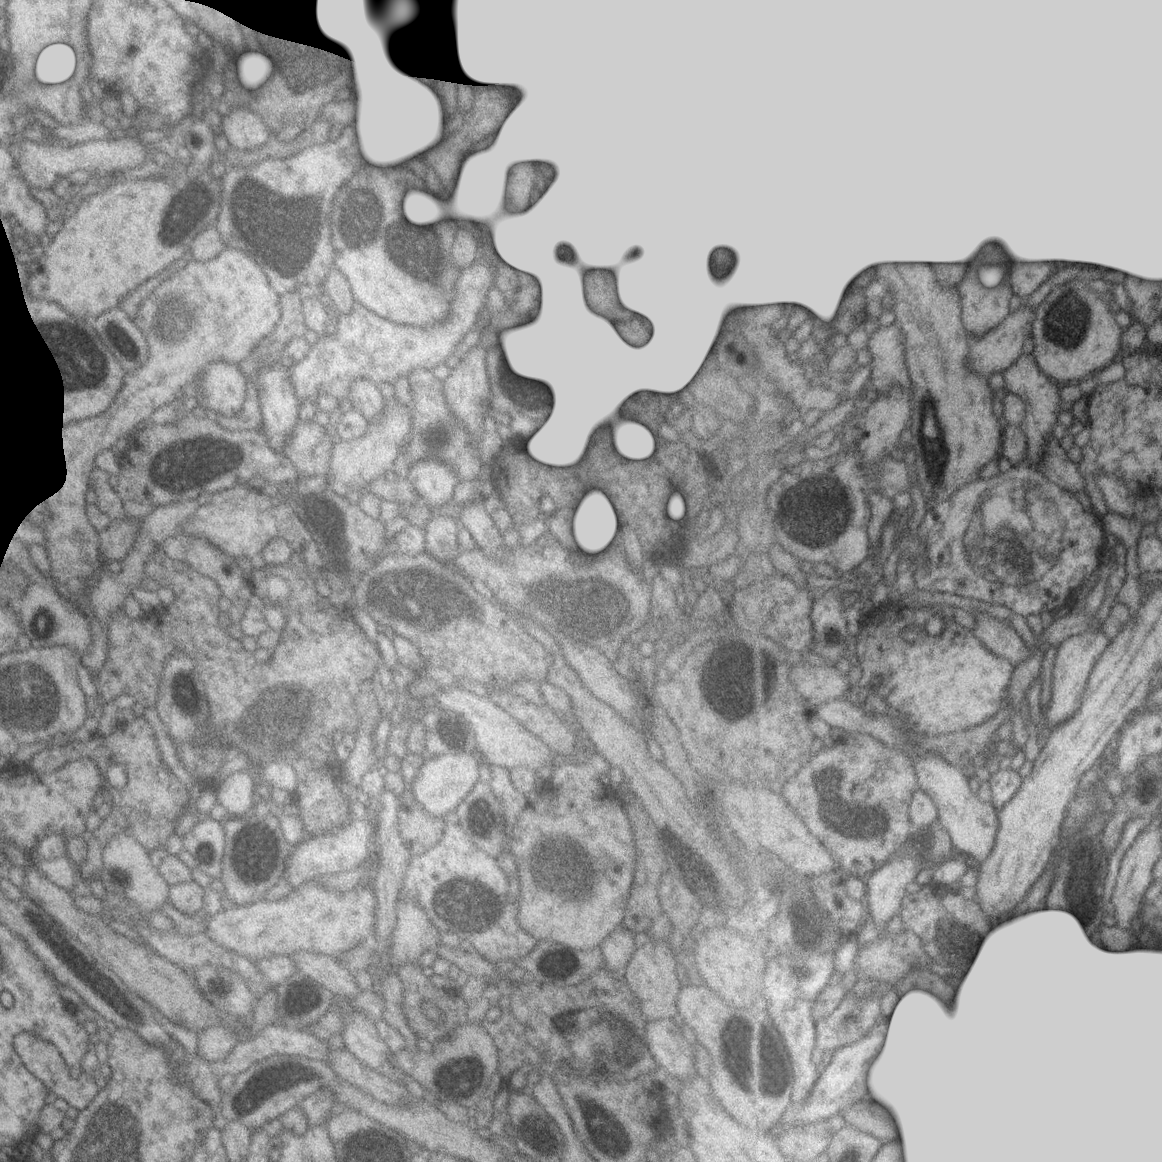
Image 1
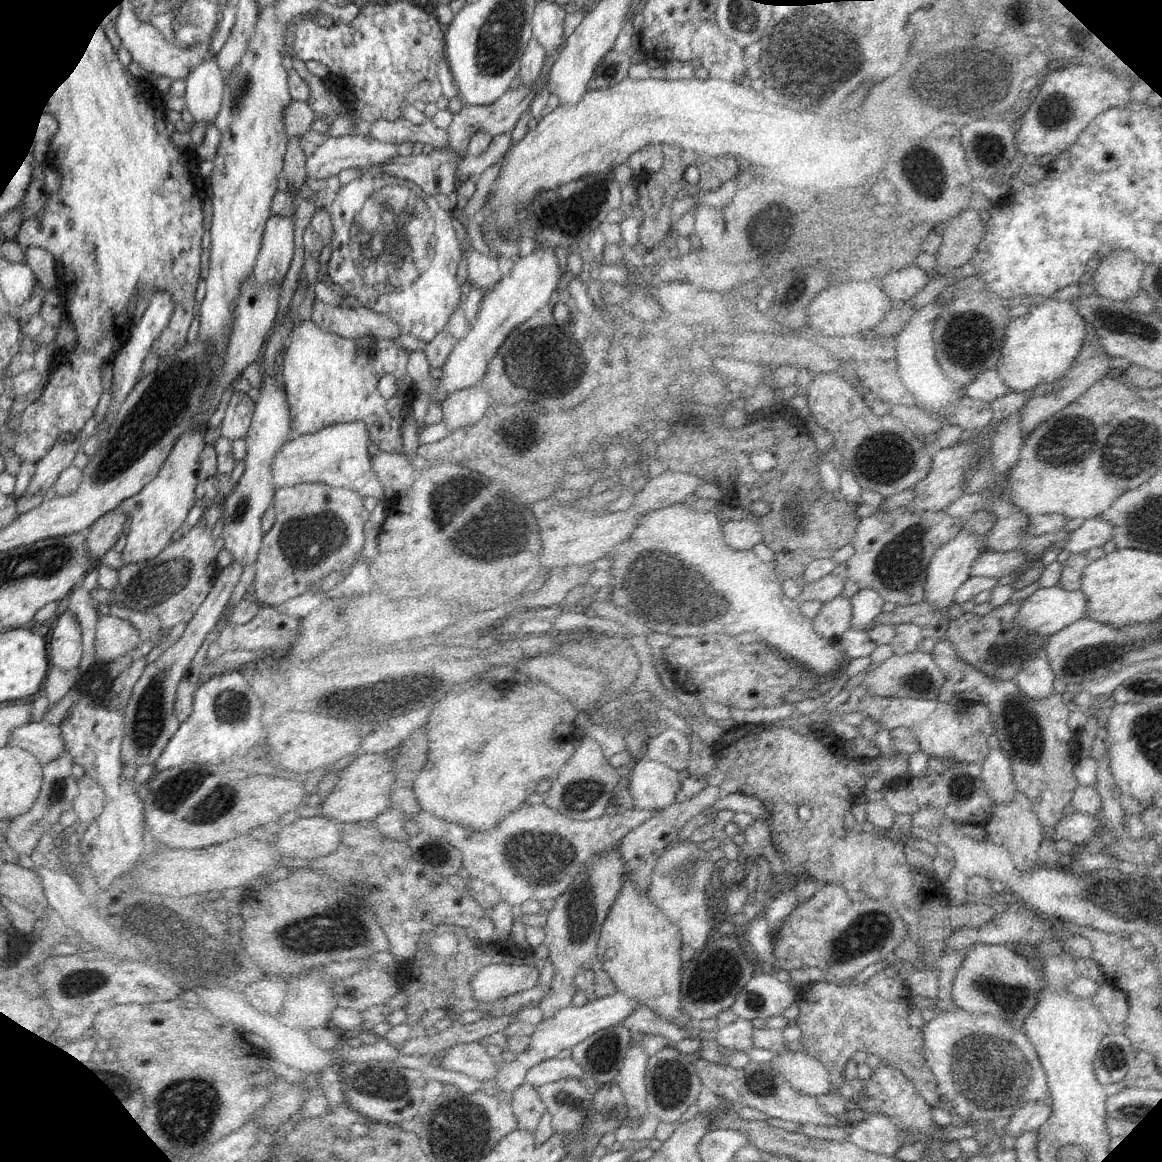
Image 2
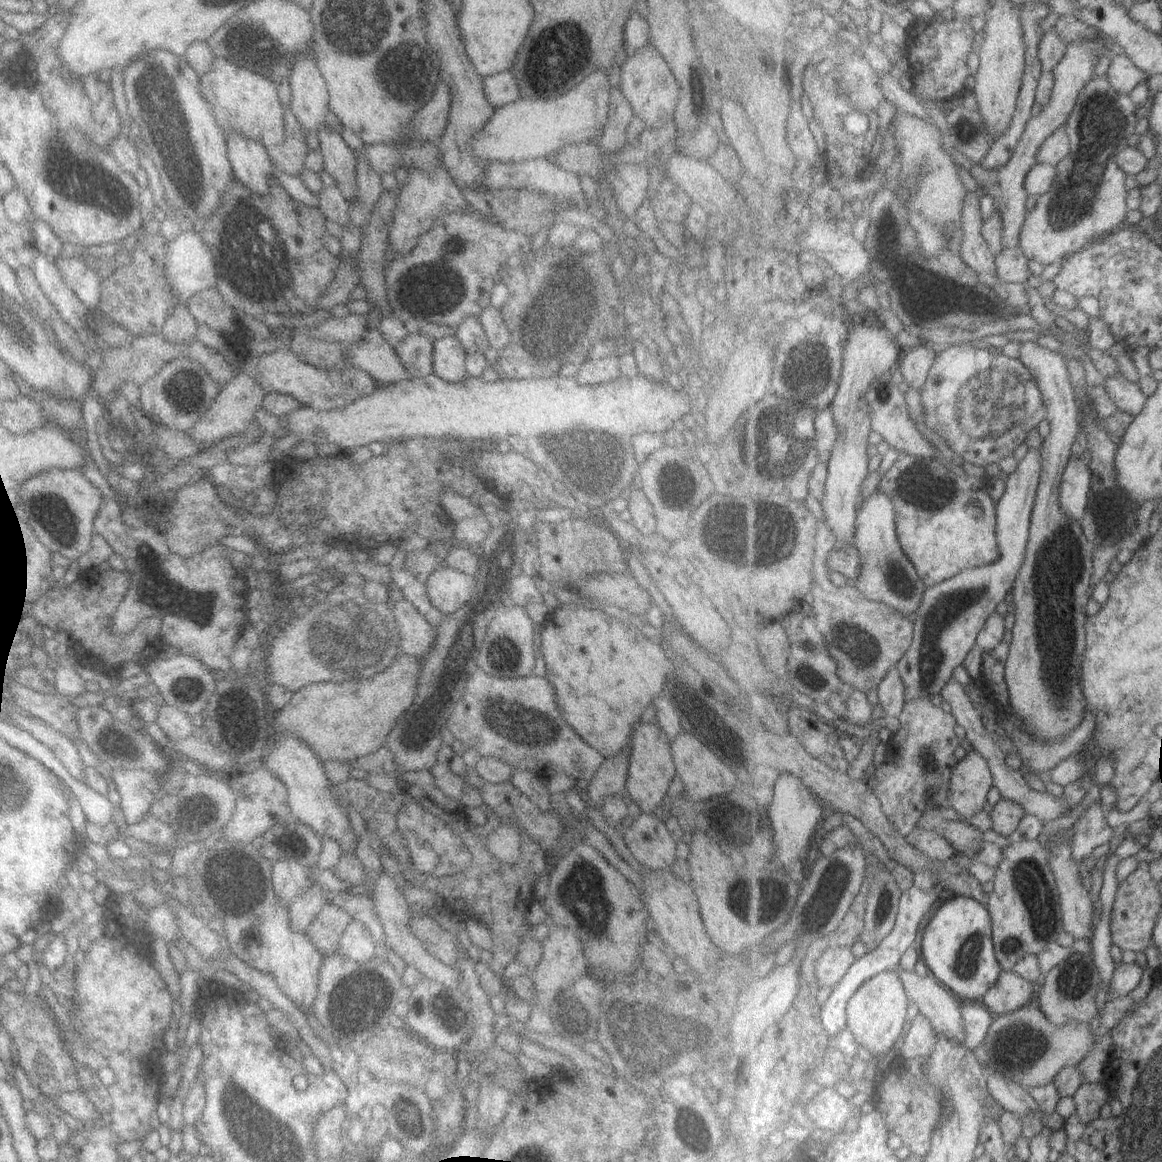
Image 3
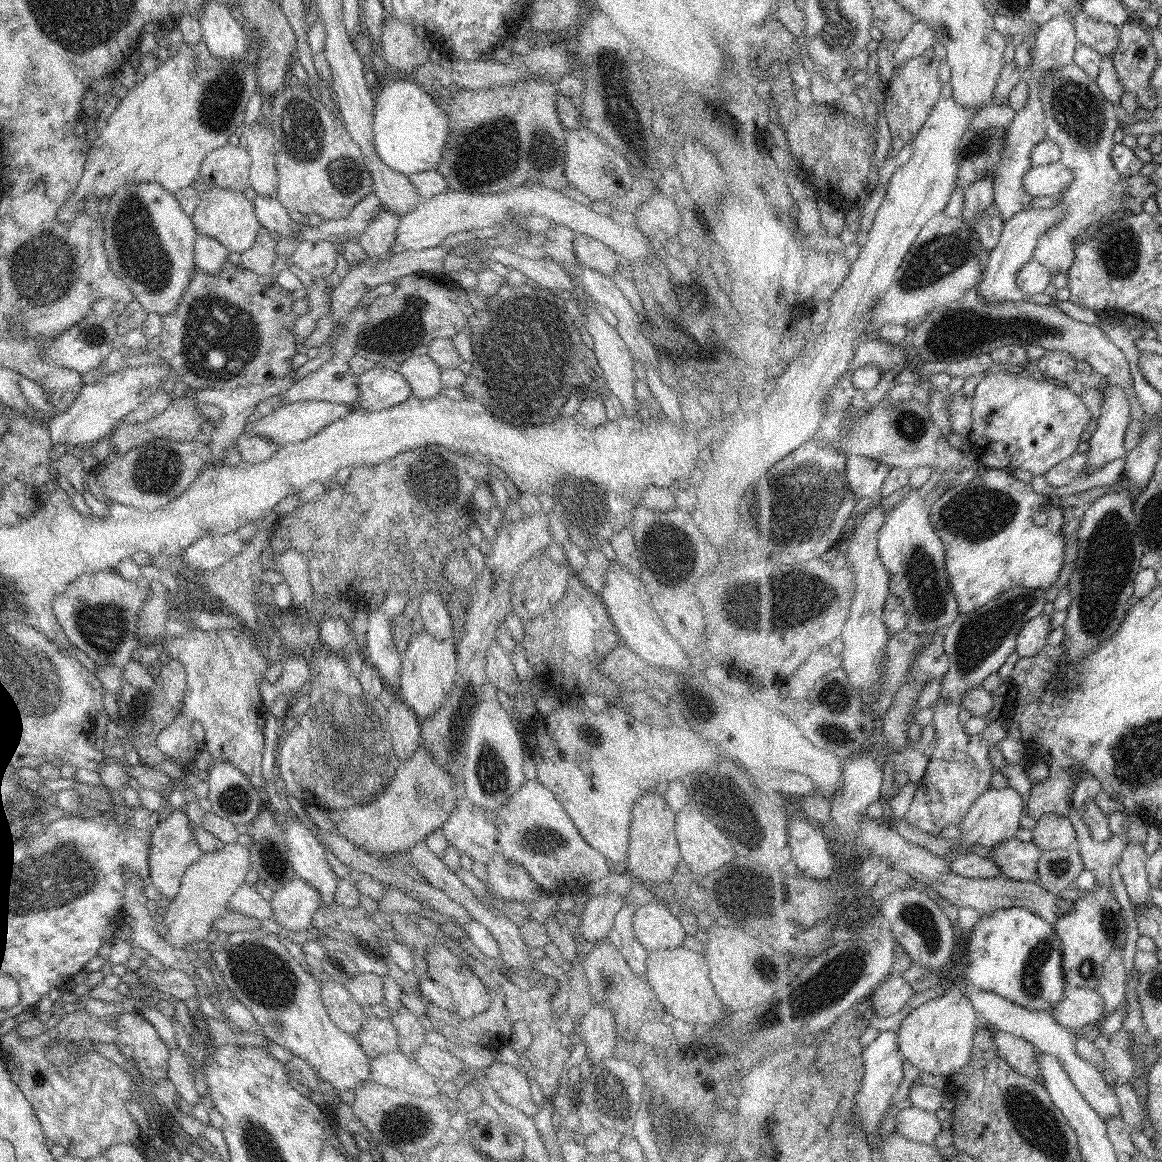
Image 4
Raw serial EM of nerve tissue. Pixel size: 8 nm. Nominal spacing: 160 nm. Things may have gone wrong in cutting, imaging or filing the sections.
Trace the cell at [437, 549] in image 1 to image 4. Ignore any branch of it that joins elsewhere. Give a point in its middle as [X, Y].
[420, 371]

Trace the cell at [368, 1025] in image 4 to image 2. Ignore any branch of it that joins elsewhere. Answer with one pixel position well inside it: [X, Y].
[529, 1110]

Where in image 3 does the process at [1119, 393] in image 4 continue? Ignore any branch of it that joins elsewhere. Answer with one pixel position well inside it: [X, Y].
[952, 615]

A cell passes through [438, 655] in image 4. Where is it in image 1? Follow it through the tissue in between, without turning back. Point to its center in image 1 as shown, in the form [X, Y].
[442, 782]

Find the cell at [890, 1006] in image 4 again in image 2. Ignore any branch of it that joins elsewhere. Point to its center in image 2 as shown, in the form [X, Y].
[87, 804]

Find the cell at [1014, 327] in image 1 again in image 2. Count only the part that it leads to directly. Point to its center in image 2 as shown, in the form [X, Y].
[531, 61]

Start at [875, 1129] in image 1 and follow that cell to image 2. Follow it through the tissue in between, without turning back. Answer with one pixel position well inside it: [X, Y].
[41, 740]

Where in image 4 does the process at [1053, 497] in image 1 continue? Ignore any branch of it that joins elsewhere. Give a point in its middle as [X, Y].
[1024, 423]

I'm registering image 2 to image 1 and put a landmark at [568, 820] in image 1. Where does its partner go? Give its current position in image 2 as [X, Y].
[524, 734]

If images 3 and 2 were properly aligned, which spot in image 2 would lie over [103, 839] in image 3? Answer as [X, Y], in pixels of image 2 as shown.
[718, 1157]

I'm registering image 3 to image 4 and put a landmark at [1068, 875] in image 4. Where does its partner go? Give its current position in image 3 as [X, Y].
[1016, 865]

